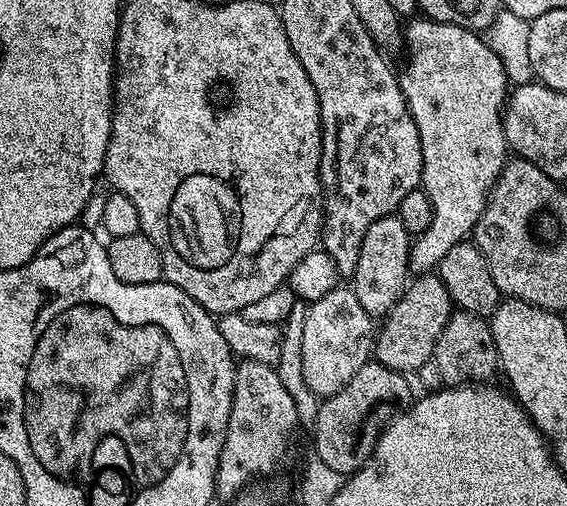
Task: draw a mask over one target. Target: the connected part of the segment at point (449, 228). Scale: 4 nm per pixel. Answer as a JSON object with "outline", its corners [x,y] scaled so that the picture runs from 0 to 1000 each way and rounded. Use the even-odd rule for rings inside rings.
{"outline":[[[734,36],[709,63],[709,87],[720,93],[720,121],[704,144],[705,176],[720,198],[720,215],[737,249],[744,289],[744,375],[758,391],[762,437],[744,464],[727,474],[720,528],[728,540],[755,542],[774,532],[794,486],[820,480],[834,464],[840,441],[861,405],[868,372],[899,308],[889,263],[889,215],[899,188],[899,160],[887,123],[852,69],[815,51],[771,40]]]}

